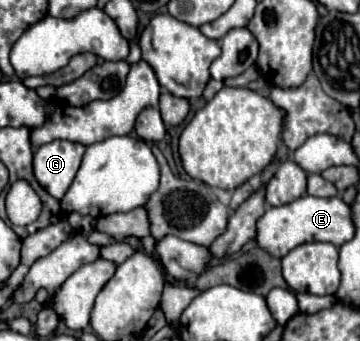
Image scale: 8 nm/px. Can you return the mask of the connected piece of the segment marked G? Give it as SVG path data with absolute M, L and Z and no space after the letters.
M54 140L40 146L34 152L34 176L38 184L54 198L62 198L70 188L80 160L84 156L84 146L68 140Z

